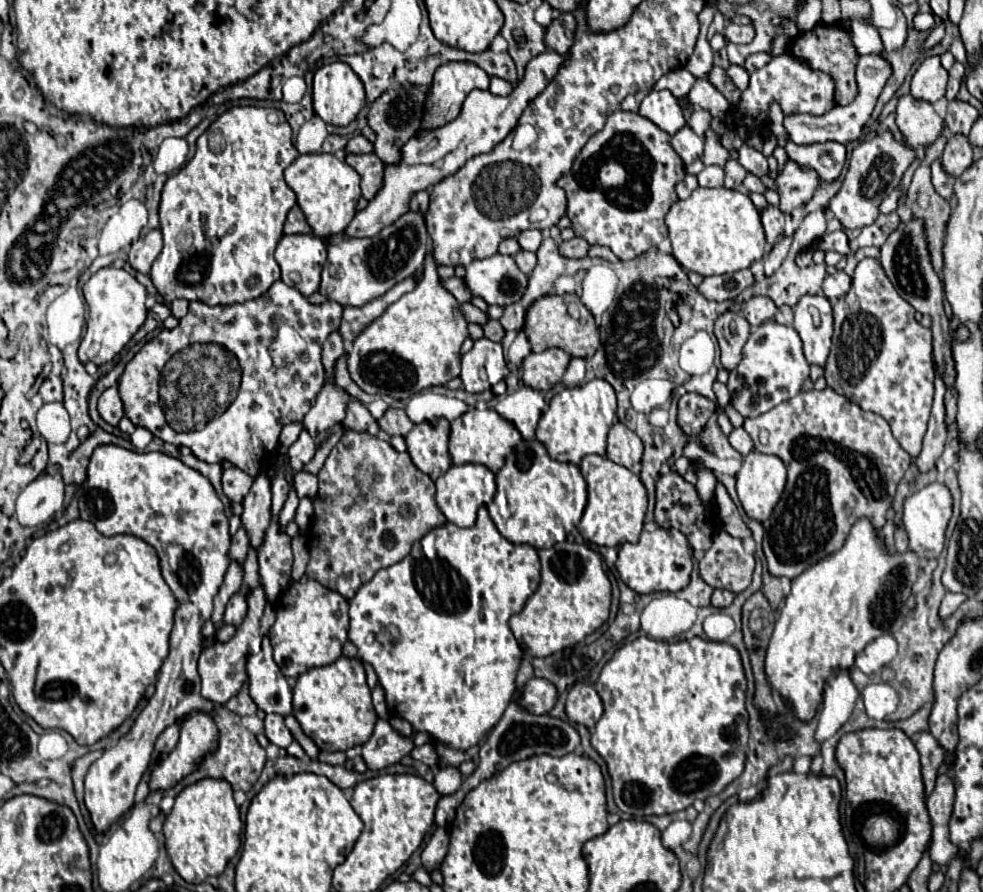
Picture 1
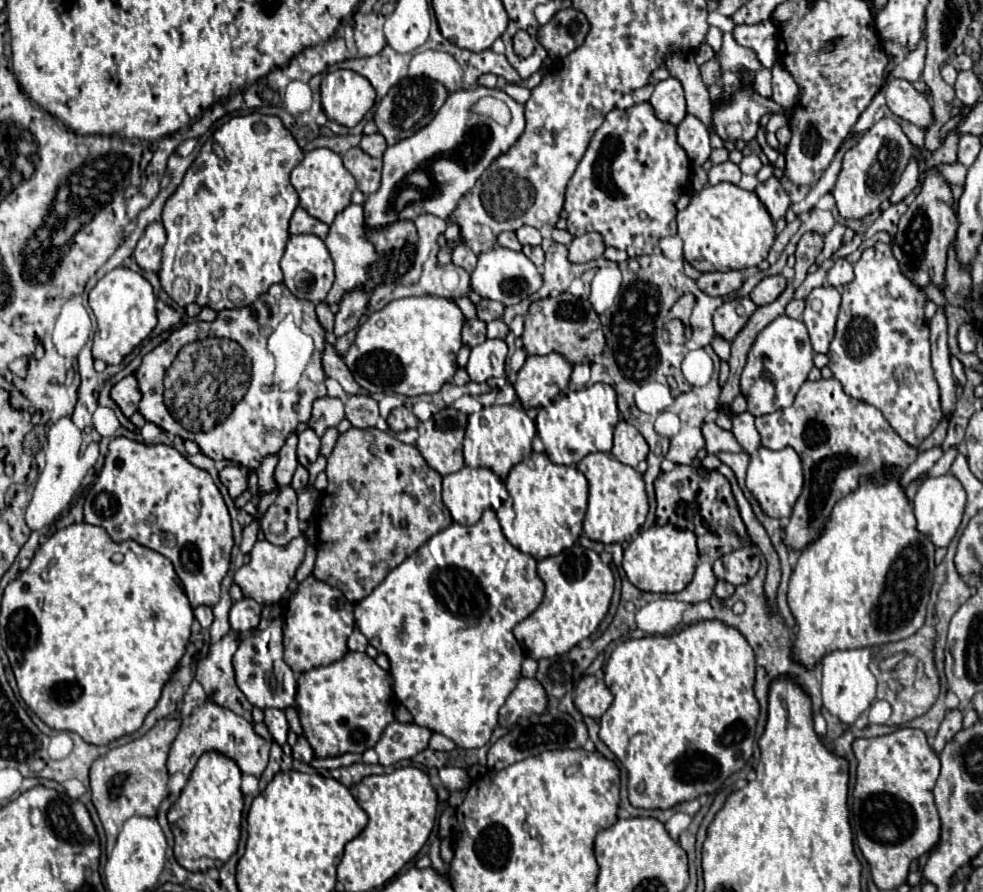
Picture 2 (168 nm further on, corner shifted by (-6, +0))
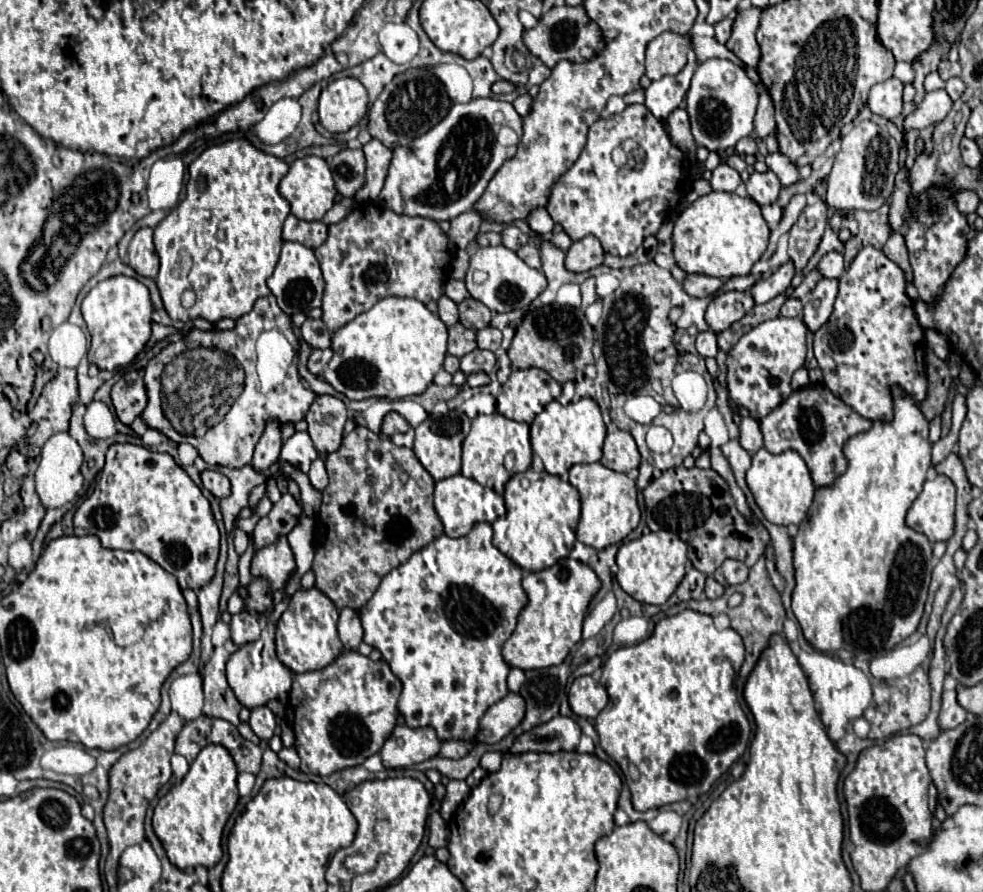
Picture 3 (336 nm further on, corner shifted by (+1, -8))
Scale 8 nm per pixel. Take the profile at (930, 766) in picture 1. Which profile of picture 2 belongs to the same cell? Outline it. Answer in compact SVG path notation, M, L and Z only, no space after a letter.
M949 710L947 712L945 720L939 726L939 732L935 736L935 742L931 746L935 754L941 754L941 750L945 748L945 744L955 738L955 734L961 730L961 720L963 720L963 712L959 712L959 710Z

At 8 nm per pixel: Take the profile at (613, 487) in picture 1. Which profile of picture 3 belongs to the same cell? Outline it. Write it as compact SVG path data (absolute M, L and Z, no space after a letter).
M600 462L594 464L576 464L570 468L570 484L580 492L582 514L576 528L576 538L586 546L604 550L606 546L622 542L640 522L636 480L631 479L630 472L614 472L604 468Z

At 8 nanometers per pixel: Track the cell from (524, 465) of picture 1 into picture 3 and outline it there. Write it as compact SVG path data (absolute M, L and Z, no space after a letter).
M530 468L508 480L504 502L506 513L492 523L492 542L524 572L540 572L570 554L576 542L576 524L580 518L580 496L574 486L558 476L534 472Z

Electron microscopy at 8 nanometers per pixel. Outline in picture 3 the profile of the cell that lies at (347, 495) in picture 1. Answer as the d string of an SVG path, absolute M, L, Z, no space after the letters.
M356 426L350 434L344 436L344 442L342 442L342 448L330 456L326 456L326 468L328 468L328 476L330 476L330 484L322 490L324 494L324 502L322 502L322 512L320 512L320 520L322 524L326 526L326 540L318 540L318 548L316 548L316 556L314 556L314 564L312 564L312 570L316 574L316 588L320 592L324 592L338 608L354 608L354 610L360 610L376 592L376 588L380 586L380 580L382 576L386 576L390 570L398 568L400 564L404 564L414 552L422 550L426 544L430 544L434 538L442 536L444 534L444 528L442 528L442 522L434 510L434 504L432 504L432 492L434 492L434 478L426 472L426 468L422 468L420 460L416 458L416 454L410 450L410 448L404 448L404 446L396 446L392 442L391 438L383 434L375 434L372 430L364 428L364 426Z

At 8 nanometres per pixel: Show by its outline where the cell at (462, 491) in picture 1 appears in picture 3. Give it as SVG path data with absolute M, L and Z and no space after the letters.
M462 474L444 478L435 483L434 508L444 524L444 534L450 538L466 536L476 522L494 522L506 513L504 498L491 488L480 486L476 480L470 480Z

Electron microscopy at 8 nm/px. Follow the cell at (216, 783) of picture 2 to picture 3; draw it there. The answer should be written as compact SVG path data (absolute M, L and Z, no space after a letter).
M208 744L190 764L188 774L158 800L154 810L154 832L160 838L170 862L182 870L196 866L212 868L222 858L222 830L240 794L236 788L236 764L220 744Z

